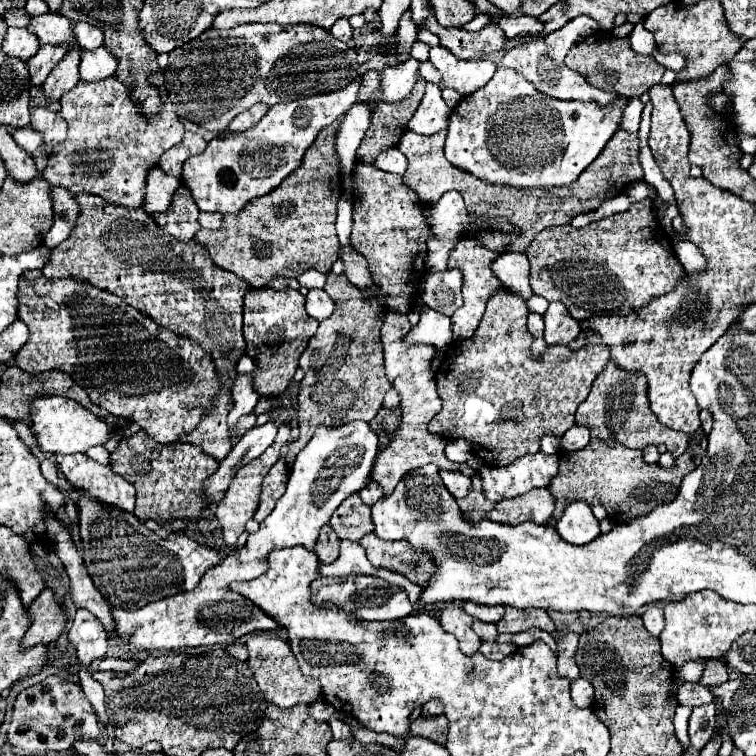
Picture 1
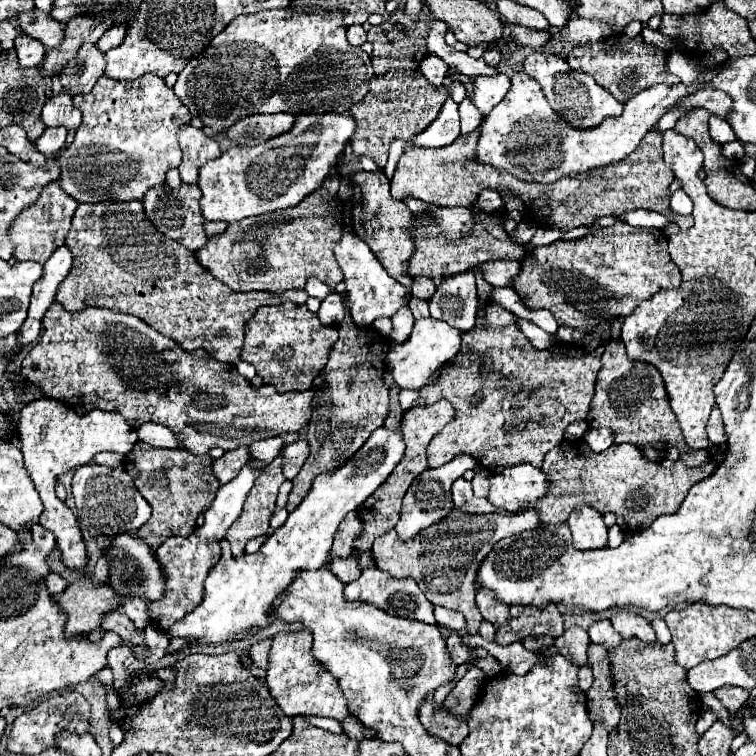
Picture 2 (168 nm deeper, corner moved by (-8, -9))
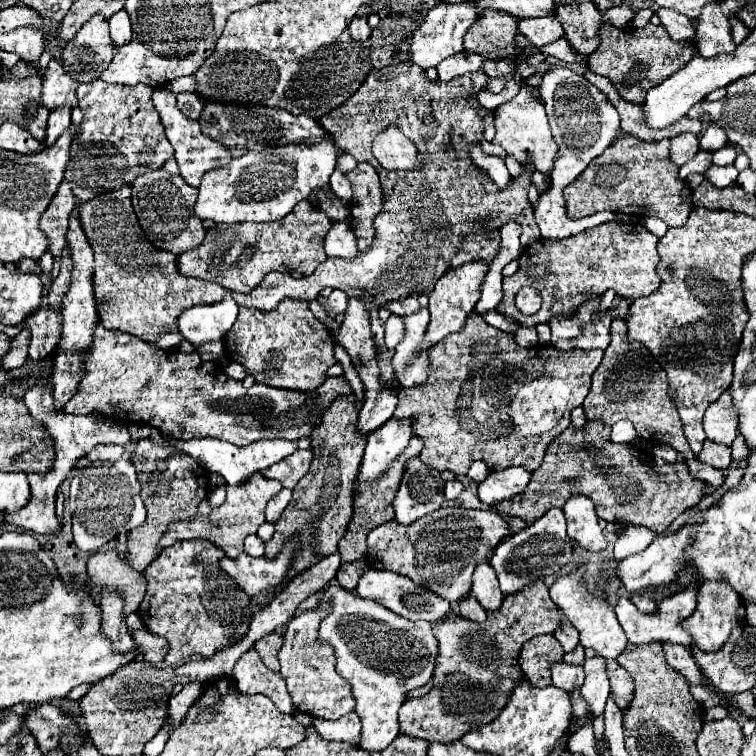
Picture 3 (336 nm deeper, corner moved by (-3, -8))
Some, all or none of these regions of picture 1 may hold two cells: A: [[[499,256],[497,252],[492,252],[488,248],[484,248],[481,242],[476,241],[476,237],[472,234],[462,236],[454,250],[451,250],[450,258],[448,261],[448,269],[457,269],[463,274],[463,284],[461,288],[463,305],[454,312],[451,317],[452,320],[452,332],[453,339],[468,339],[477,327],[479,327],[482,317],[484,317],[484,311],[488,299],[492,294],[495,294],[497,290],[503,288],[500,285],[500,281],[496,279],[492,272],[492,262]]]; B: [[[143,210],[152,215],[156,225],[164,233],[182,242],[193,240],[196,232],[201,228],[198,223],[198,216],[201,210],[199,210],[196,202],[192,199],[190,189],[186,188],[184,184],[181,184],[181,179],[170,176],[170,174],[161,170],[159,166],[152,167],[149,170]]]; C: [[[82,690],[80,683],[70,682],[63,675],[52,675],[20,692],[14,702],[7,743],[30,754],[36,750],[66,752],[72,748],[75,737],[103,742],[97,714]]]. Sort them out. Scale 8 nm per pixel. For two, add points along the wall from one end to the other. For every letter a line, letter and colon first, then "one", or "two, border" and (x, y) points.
A: one
B: two, border (181, 184), (171, 197), (168, 208), (162, 212), (155, 212), (152, 215)
C: one

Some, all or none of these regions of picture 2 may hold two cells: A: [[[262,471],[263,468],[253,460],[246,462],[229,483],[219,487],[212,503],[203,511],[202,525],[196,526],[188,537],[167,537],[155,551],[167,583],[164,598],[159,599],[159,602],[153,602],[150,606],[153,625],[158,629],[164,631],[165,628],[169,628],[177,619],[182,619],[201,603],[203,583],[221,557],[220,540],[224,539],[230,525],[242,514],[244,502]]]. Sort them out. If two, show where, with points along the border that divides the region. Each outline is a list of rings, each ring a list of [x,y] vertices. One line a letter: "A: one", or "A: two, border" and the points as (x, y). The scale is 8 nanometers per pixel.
A: one

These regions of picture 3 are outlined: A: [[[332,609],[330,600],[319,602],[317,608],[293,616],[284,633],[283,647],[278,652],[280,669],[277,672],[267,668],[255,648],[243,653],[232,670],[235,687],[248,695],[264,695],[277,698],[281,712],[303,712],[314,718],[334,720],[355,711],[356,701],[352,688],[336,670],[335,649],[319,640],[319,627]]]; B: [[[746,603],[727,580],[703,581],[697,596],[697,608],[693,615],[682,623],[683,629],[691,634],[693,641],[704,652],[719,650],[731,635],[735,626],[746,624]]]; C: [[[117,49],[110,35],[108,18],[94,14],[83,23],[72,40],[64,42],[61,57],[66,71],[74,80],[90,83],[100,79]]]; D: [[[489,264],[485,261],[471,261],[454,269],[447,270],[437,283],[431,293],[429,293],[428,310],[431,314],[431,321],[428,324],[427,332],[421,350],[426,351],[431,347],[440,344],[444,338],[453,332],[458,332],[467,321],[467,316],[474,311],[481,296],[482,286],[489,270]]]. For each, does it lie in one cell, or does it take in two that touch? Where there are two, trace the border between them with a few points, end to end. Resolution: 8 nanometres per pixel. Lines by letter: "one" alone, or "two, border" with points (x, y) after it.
A: two, border (278, 671), (284, 679), (286, 690), (296, 710)
B: one
C: one
D: one

